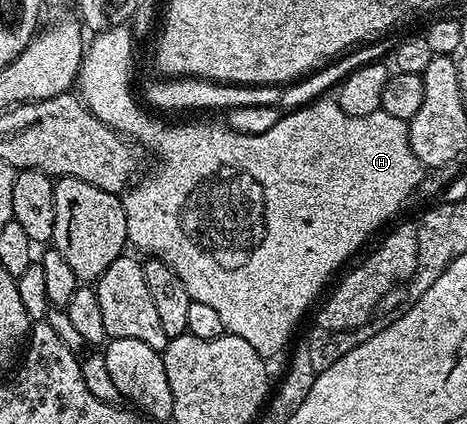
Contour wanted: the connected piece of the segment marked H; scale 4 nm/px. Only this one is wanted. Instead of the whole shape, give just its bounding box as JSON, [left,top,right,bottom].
[78,26,422,358]

